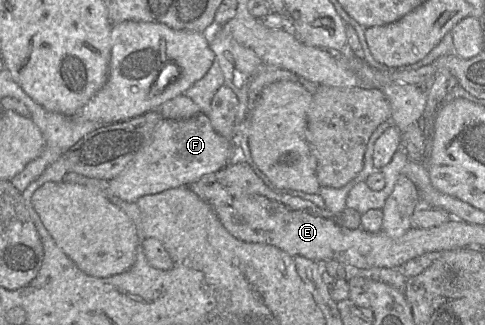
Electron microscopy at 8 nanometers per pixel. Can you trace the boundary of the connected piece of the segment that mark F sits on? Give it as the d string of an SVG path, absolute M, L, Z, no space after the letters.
M200 112L186 119L162 119L148 145L116 177L107 181L107 192L112 199L136 202L147 193L190 185L202 176L236 161L232 140L219 135L206 114Z

